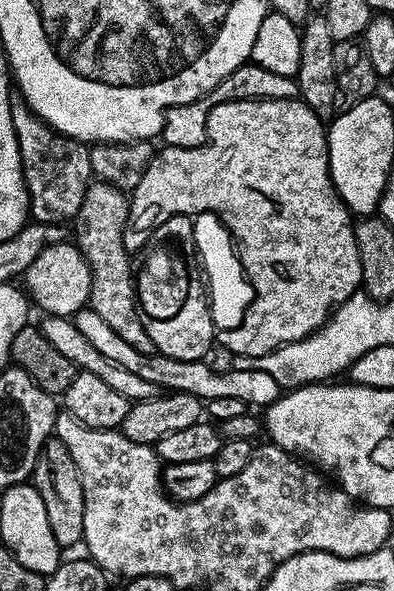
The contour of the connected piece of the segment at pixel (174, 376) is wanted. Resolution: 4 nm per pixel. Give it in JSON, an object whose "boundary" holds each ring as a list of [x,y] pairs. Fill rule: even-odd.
{"boundary":[[[88,306],[83,307],[72,316],[72,322],[79,330],[79,334],[87,337],[87,342],[103,354],[103,358],[111,358],[115,366],[123,366],[127,370],[132,370],[138,378],[144,378],[151,382],[157,389],[170,392],[186,392],[192,396],[198,396],[202,402],[208,402],[211,398],[239,398],[247,406],[253,404],[258,410],[264,410],[283,394],[282,385],[271,378],[271,374],[265,374],[263,370],[239,370],[232,366],[226,367],[226,372],[220,372],[217,368],[212,368],[205,360],[180,360],[163,355],[162,352],[154,350],[151,354],[143,354],[135,350],[135,346],[130,346],[128,342],[123,342],[99,314]]]}

